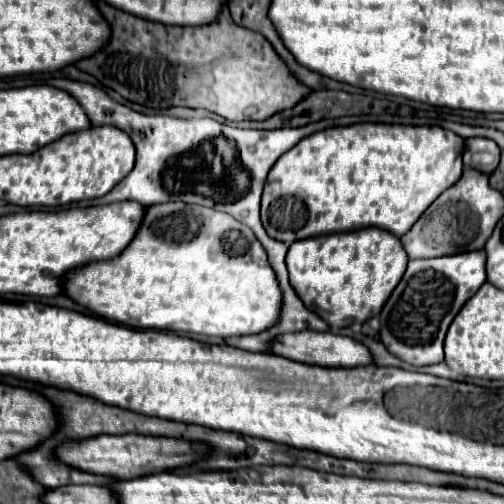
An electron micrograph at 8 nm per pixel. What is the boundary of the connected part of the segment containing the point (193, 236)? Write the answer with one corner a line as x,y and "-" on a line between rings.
182,201
146,207
132,243
113,259
68,271
64,279
64,295
92,313
132,329
188,331
220,339
260,333
272,327
278,321
282,299
266,251
244,223
228,213
200,205
186,205

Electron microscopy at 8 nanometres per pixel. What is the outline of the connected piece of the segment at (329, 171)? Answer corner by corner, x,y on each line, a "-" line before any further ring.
356,123
312,133
284,153
268,173
262,193
262,225
272,239
286,245
308,237
354,231
362,227
380,227
394,235
404,235
404,231
416,223
432,201
452,187
456,179
460,179
464,169
462,147
464,139
456,133
428,125

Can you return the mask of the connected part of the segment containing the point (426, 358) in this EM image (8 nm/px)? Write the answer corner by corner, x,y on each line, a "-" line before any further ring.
470,251
470,253
448,255
448,257
438,257
438,259
410,261
402,281
396,285
396,289
392,291
390,299
386,301
380,313
380,341
392,355
396,355
398,359
414,367
442,363
444,361
442,345
444,345
444,337
452,319
462,309
462,305
482,287
484,281
486,281
486,253
484,251

